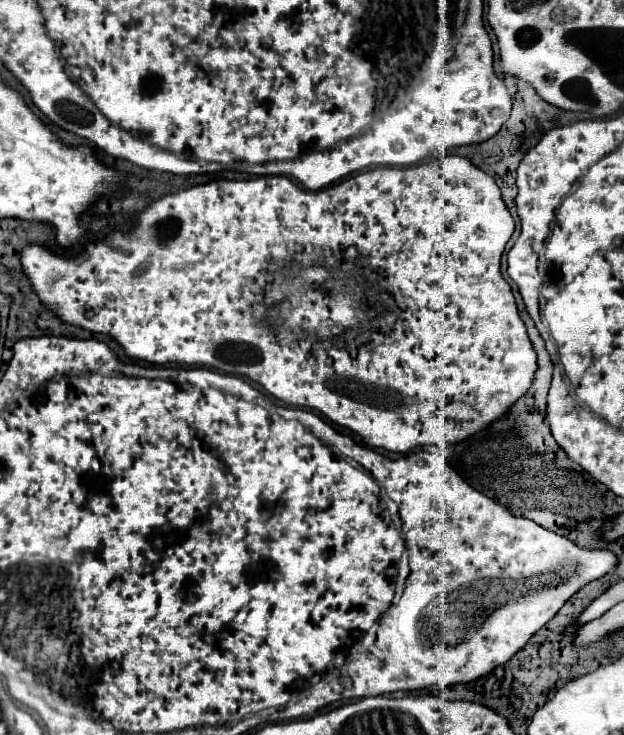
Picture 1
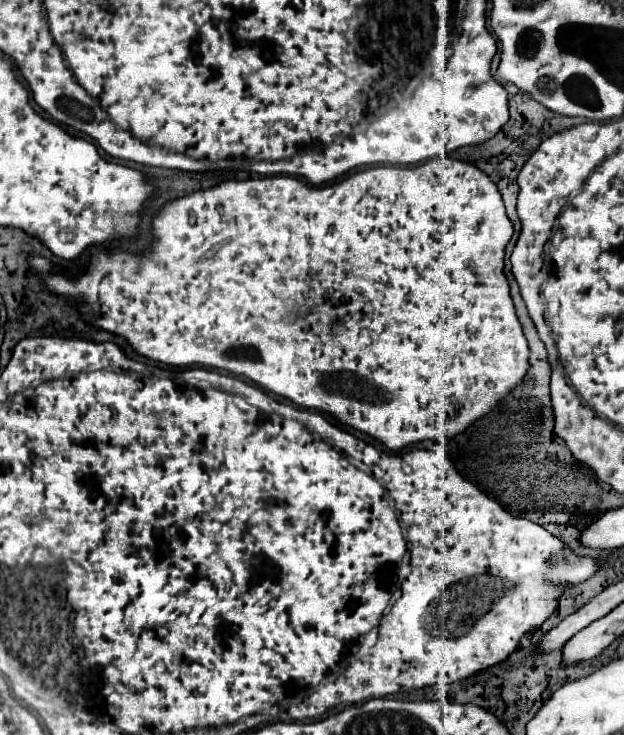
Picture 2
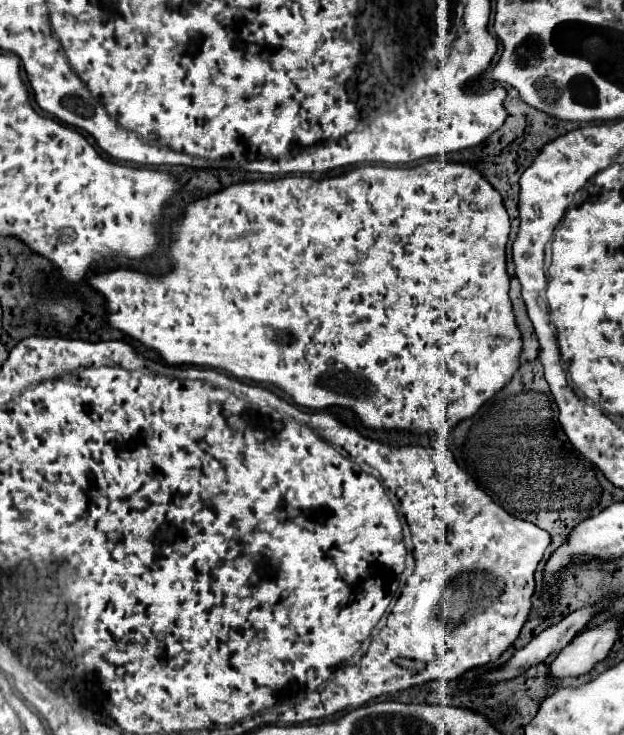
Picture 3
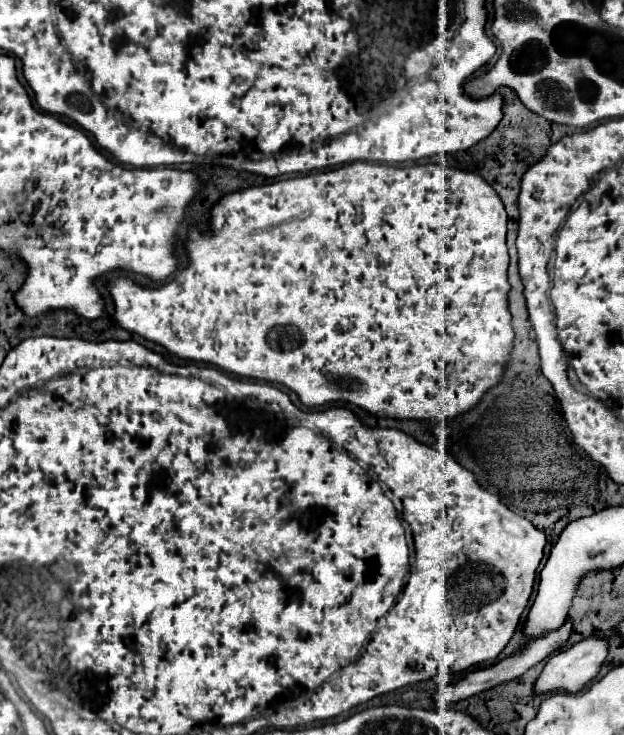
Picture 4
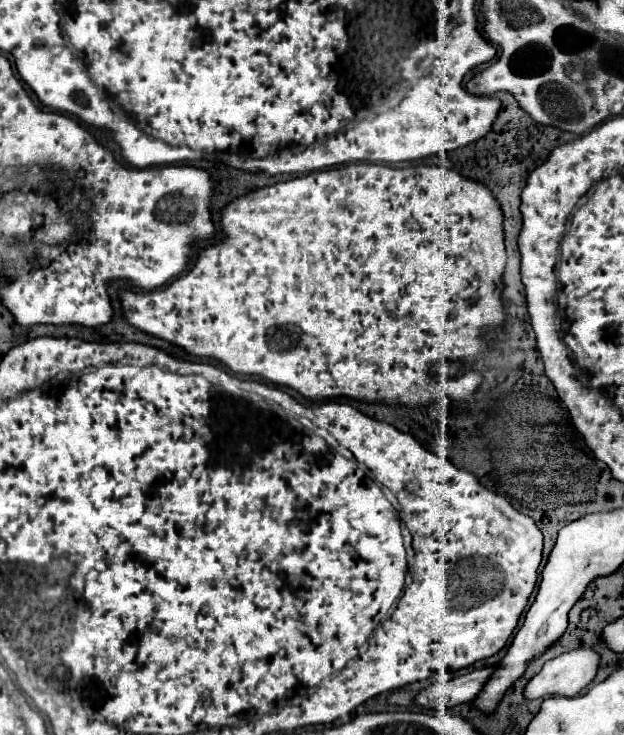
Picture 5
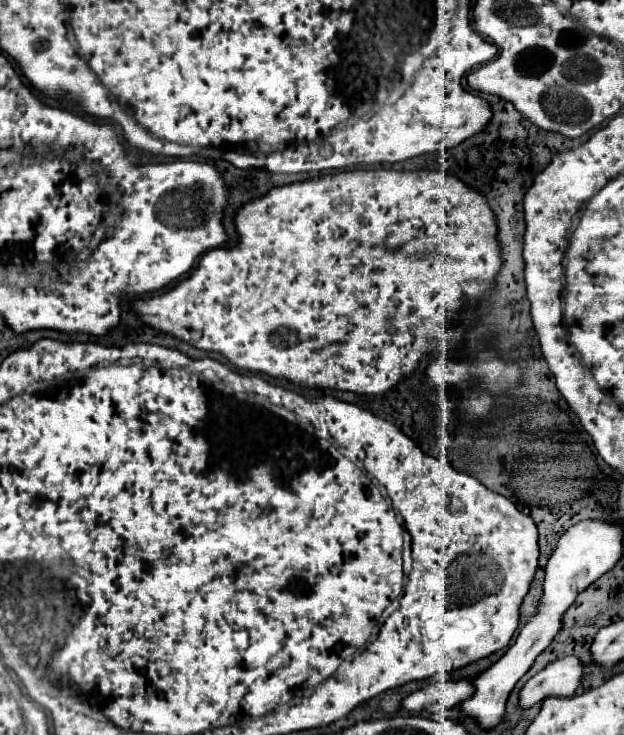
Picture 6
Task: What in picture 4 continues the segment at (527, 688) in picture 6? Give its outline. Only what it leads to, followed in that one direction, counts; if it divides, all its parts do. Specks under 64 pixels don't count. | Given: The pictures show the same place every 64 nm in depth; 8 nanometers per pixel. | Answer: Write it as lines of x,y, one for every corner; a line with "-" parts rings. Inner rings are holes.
592,636
592,640
580,640
576,646
552,656
546,662
542,674
534,682
534,692
536,694
546,694
546,692
576,694
576,692
580,692
592,678
596,678
606,654
608,654
608,642
606,640
602,640
598,636

